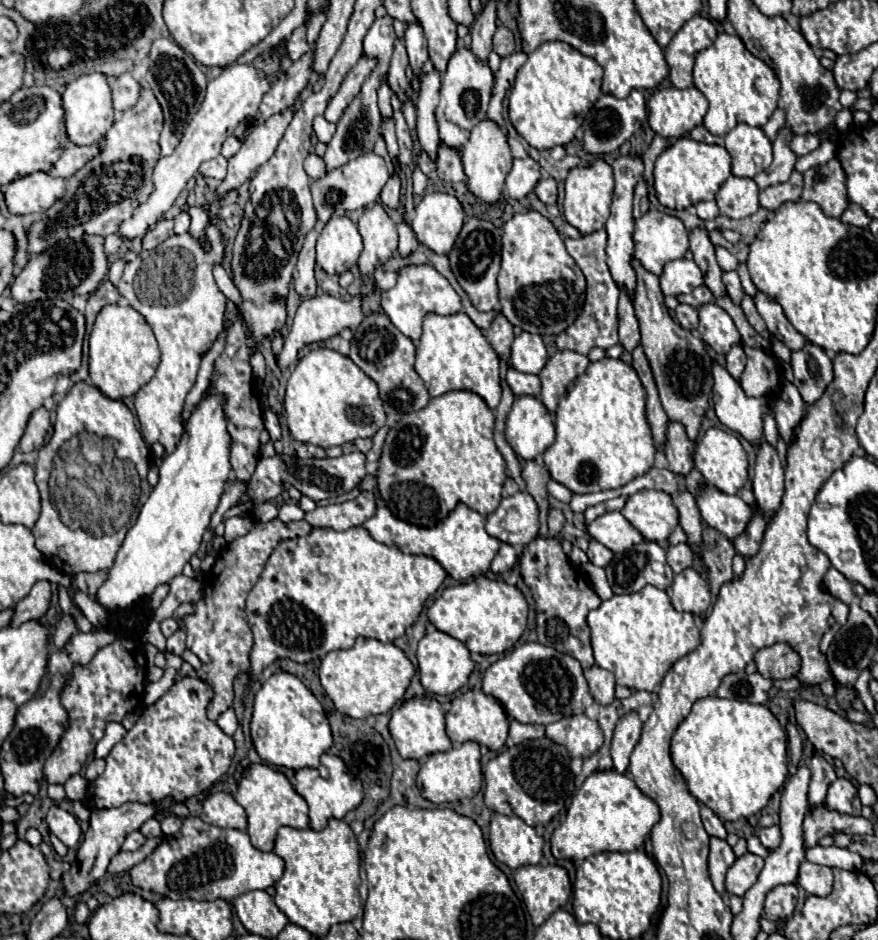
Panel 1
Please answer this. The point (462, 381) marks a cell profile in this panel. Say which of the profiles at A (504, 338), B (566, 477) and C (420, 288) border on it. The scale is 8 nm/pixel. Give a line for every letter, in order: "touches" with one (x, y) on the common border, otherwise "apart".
A: touches (490, 345)
B: apart
C: touches (436, 314)

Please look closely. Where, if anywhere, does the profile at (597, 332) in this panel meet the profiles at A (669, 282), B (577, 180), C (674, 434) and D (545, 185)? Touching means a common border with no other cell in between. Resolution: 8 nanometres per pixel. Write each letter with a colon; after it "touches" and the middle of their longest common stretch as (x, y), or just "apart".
A: apart
B: touches (593, 232)
C: apart
D: apart

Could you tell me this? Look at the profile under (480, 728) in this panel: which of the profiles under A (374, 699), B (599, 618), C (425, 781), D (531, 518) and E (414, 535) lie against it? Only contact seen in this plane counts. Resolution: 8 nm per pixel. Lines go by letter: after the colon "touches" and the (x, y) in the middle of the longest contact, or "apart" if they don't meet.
A: apart
B: apart
C: touches (468, 741)
D: apart
E: apart

